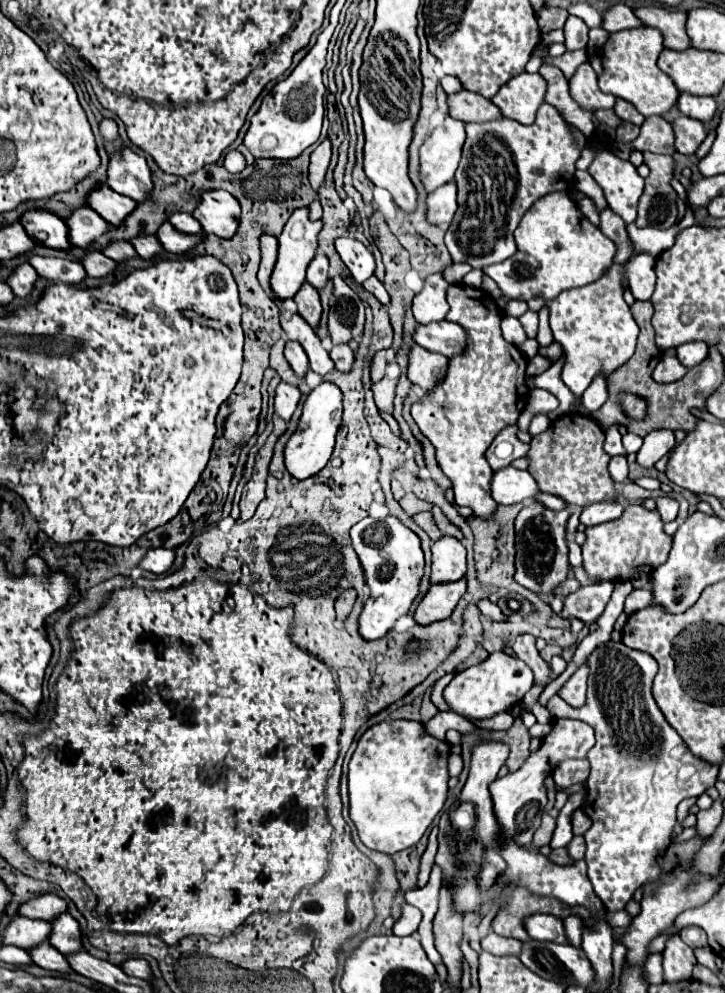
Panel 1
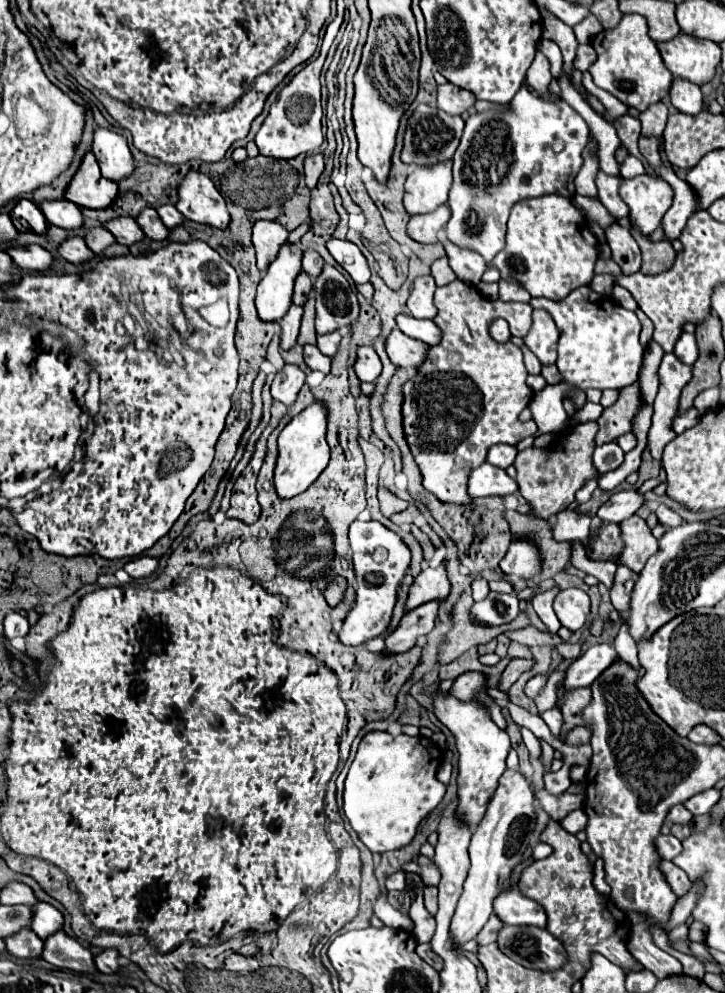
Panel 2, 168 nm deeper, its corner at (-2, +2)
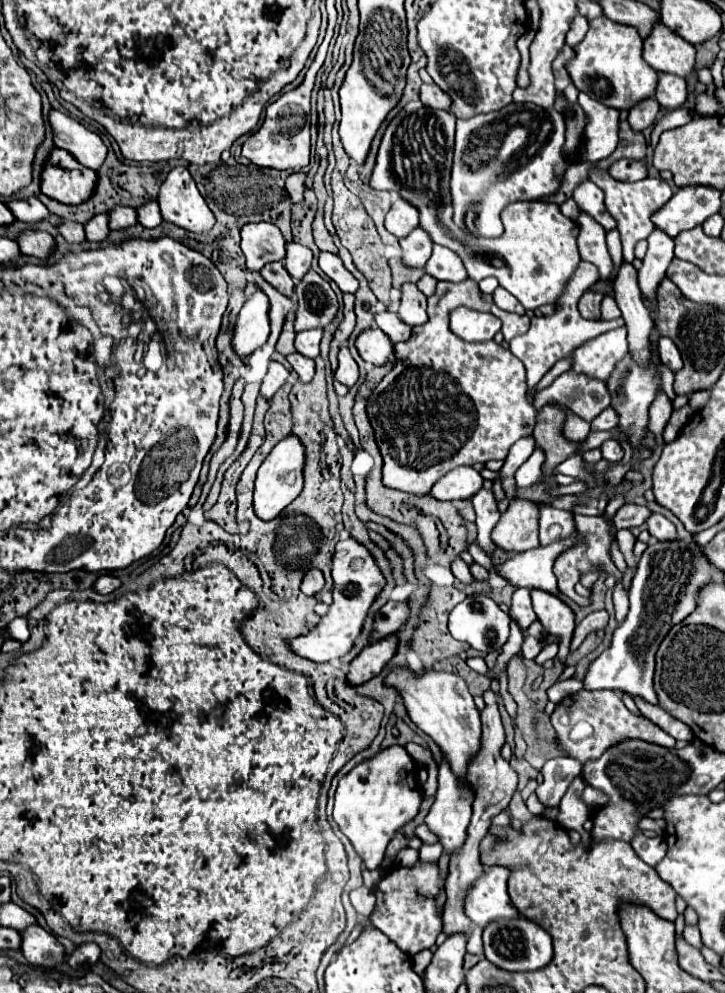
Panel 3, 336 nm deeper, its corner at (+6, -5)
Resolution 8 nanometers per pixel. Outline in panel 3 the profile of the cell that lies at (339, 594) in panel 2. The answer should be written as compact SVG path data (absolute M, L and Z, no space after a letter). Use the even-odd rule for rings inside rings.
M318 569L306 571L306 575L304 575L304 579L302 579L302 585L300 585L300 591L302 591L304 595L314 595L314 593L318 593L322 587L324 587L324 577L322 577L322 573L320 573Z

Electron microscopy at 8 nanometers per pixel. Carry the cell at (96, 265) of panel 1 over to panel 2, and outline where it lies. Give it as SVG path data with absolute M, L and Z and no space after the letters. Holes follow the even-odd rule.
M72 236L66 242L62 242L58 252L60 252L60 256L64 256L72 264L84 264L96 256L90 248L86 248L84 238L80 238L80 236Z

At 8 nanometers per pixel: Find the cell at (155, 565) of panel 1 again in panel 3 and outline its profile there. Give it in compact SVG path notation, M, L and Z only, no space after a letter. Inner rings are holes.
M100 575L100 577L96 579L96 583L92 585L92 589L94 589L96 593L100 593L100 595L108 595L108 593L112 593L118 585L120 585L120 581L118 581L116 577L112 577L112 575Z

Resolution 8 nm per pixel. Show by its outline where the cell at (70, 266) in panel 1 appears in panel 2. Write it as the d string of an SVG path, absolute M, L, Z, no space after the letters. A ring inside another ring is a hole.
M36 244L26 248L10 248L8 254L22 270L30 270L30 272L46 272L52 268L54 262L54 256Z

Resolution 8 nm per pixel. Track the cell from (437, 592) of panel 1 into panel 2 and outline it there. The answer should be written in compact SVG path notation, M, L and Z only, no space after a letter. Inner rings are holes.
M430 600L430 604L422 604L420 608L406 612L400 620L400 626L394 630L394 634L386 638L386 650L388 652L410 650L420 636L428 634L434 628L440 604L442 600Z

